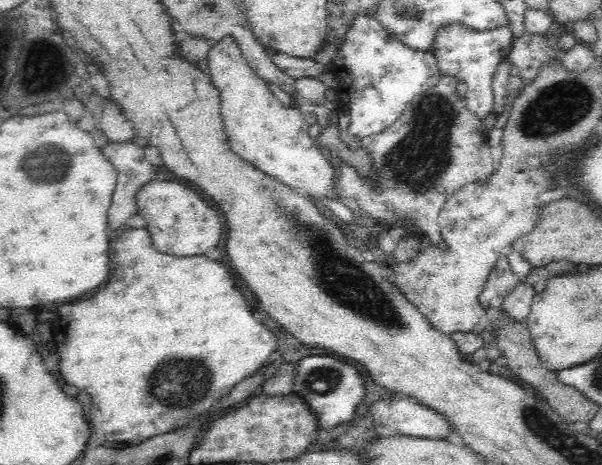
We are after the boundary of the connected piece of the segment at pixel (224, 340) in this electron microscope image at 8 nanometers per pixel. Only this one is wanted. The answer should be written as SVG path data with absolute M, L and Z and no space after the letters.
M130 228L122 237L116 241L116 257L114 261L120 263L114 267L116 279L108 279L108 283L94 295L94 299L86 299L74 305L64 305L58 309L58 319L52 327L52 331L58 331L58 357L60 357L60 373L66 379L68 385L74 385L78 391L84 391L92 397L90 407L90 421L94 427L94 435L90 439L90 447L104 446L107 448L124 449L134 447L151 439L151 437L164 435L190 425L200 417L209 412L220 397L228 395L240 381L252 377L254 373L263 368L270 354L277 350L276 336L264 325L254 321L254 315L246 307L244 297L234 289L234 283L228 275L228 269L216 261L210 261L208 257L186 257L186 261L176 261L178 257L162 255L152 249L150 234L144 228Z

